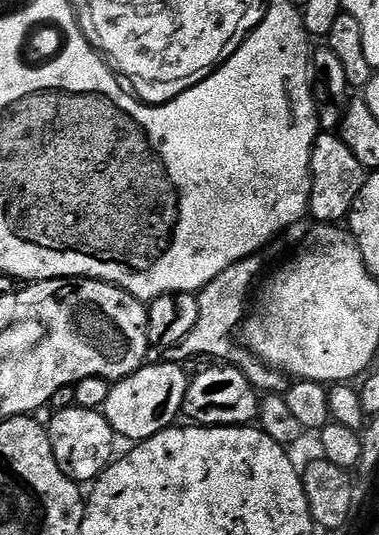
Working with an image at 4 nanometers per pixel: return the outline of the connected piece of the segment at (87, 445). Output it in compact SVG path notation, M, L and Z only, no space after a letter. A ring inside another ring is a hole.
M77 405L54 411L50 416L51 422L46 423L46 428L53 444L53 456L57 456L57 468L61 468L61 472L65 472L65 476L69 476L74 482L94 483L117 454L117 435L109 420L98 410L86 410Z

